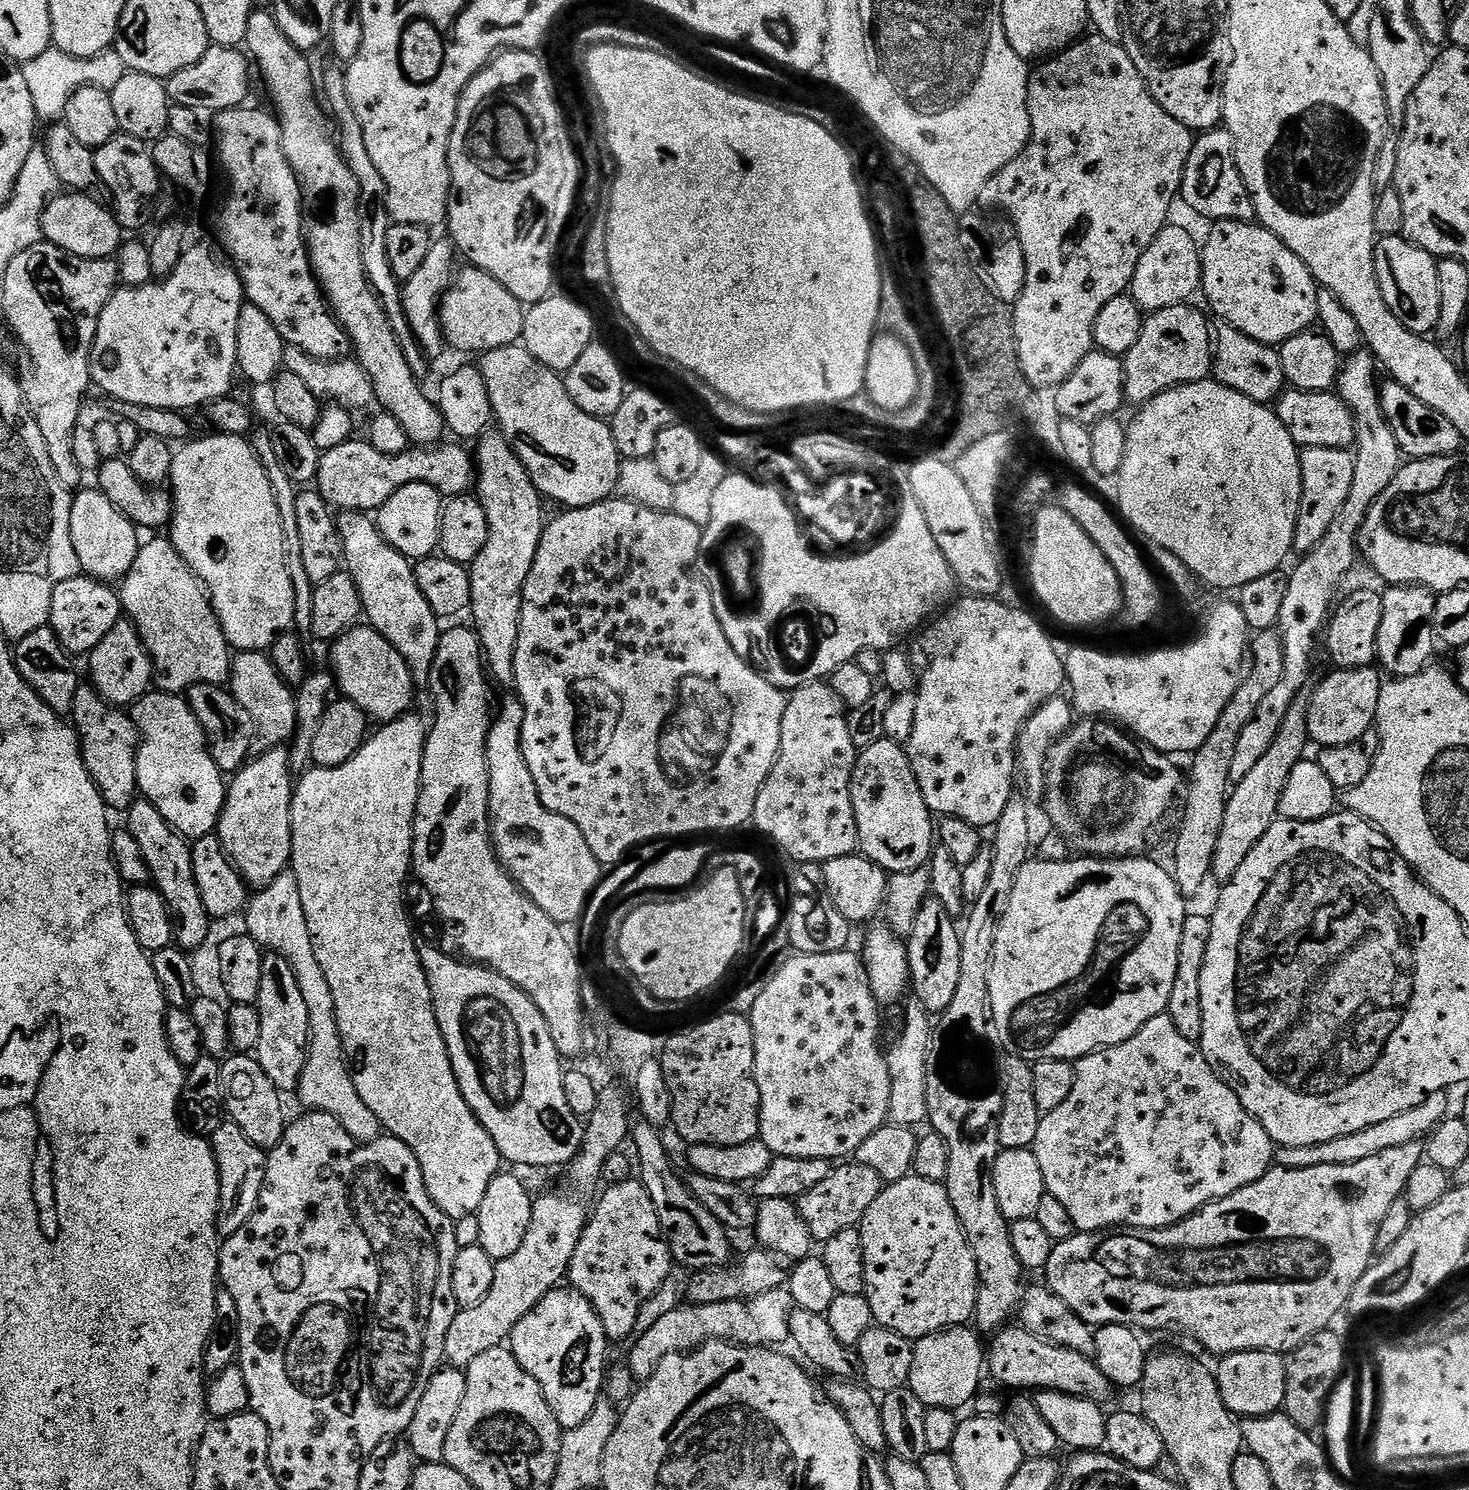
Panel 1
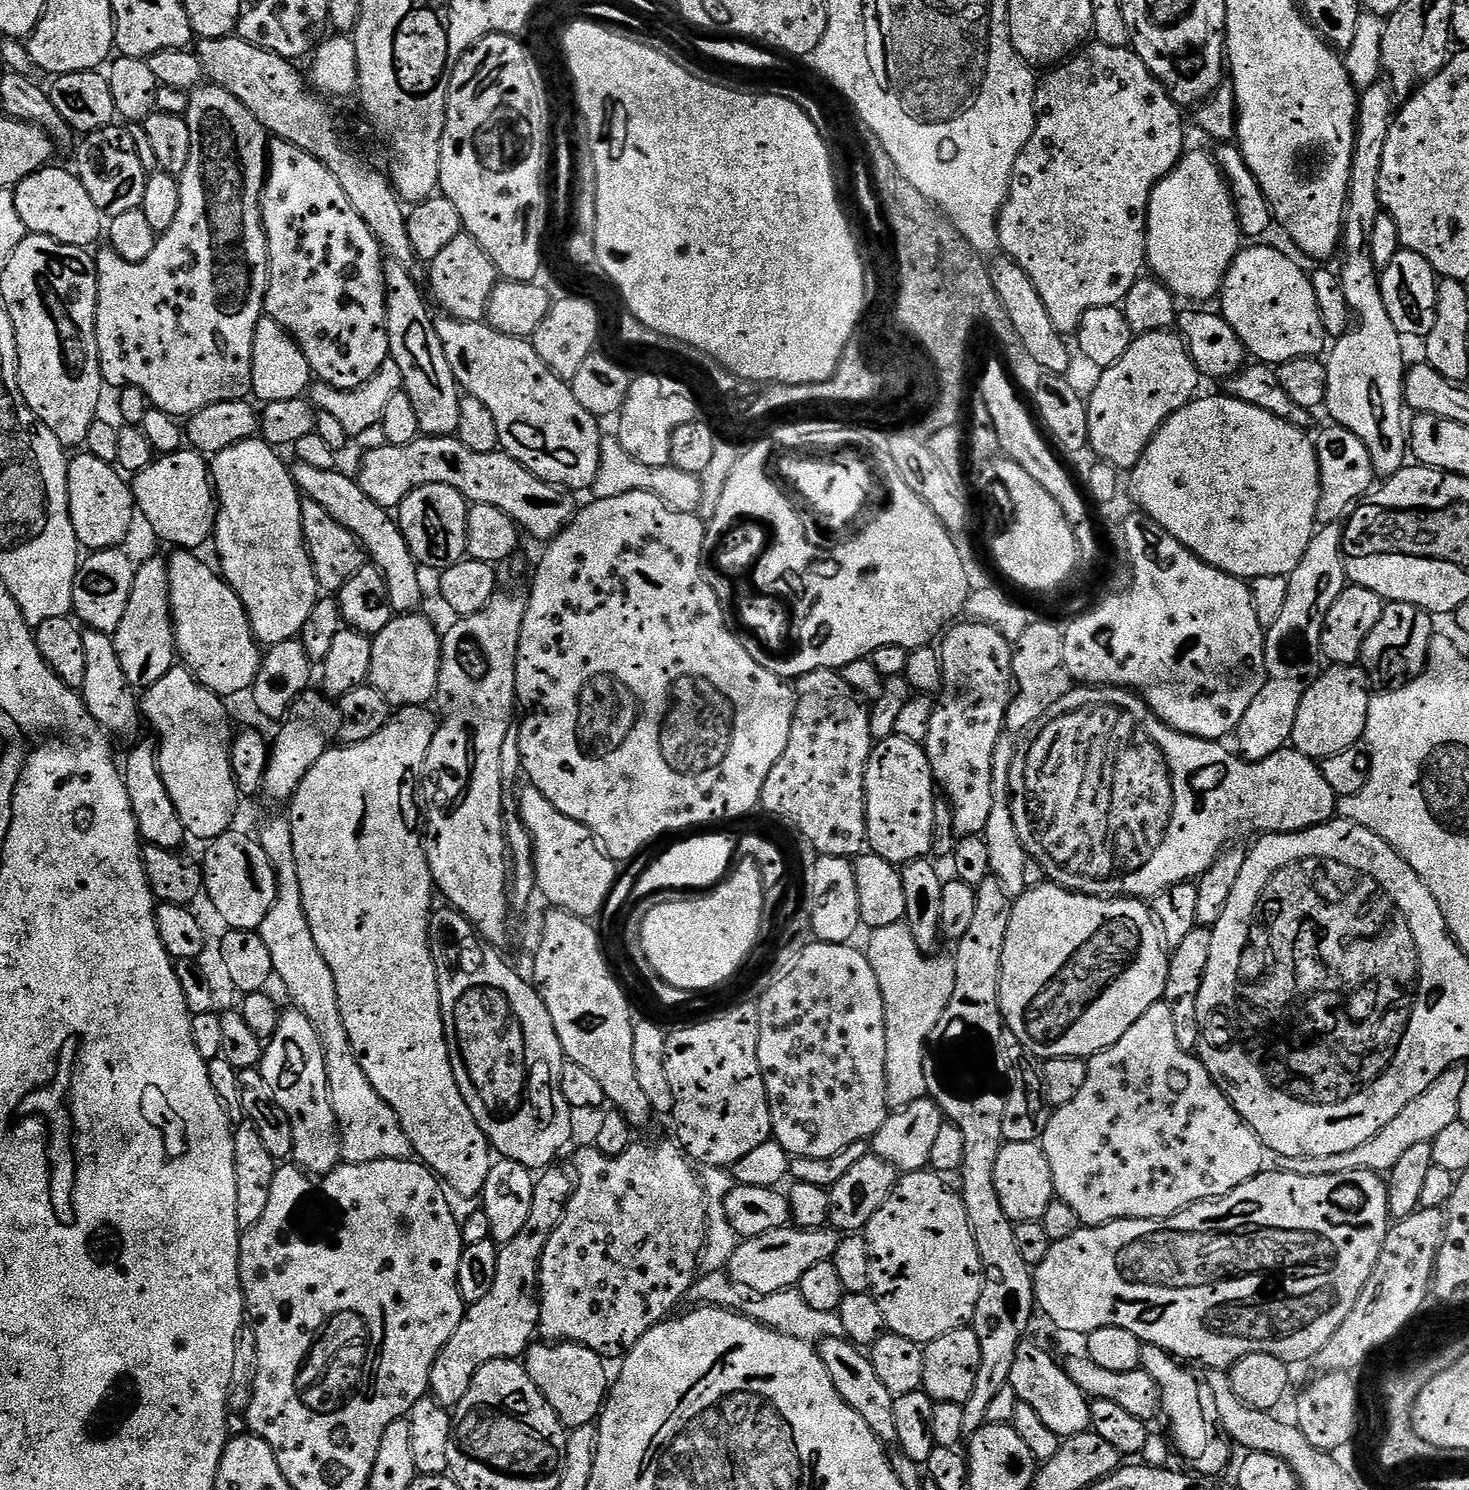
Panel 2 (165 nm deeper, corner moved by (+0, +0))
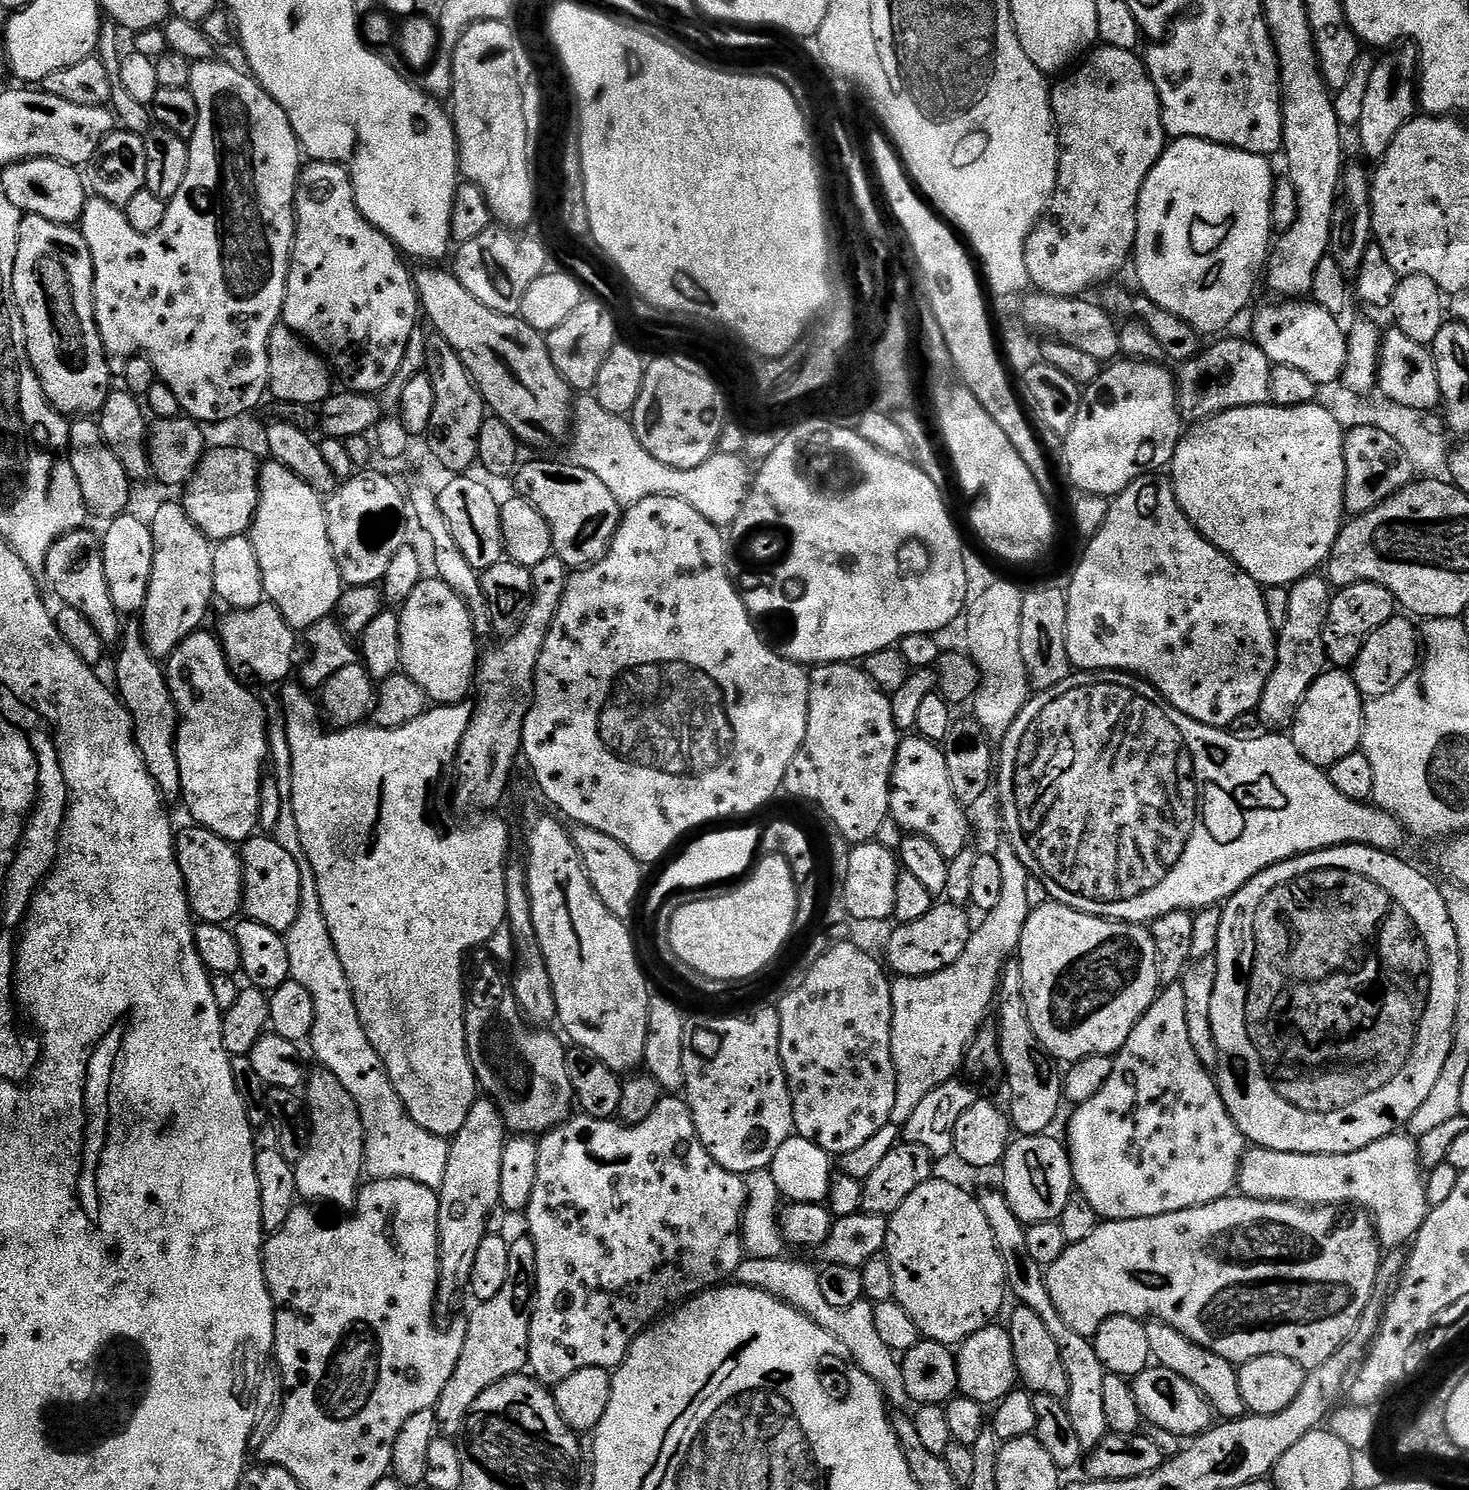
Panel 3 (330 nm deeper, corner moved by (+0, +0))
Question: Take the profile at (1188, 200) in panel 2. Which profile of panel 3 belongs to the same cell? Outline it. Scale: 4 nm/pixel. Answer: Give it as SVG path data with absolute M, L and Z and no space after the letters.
M1181 136L1173 139L1165 147L1158 162L1150 170L1146 182L1138 198L1138 230L1136 231L1136 247L1134 249L1134 264L1136 260L1136 276L1140 279L1139 291L1148 299L1153 300L1162 310L1177 316L1186 322L1197 333L1220 332L1248 303L1252 300L1252 291L1256 288L1256 279L1261 279L1268 262L1270 245L1274 240L1272 227L1272 176L1273 161L1266 156L1250 154L1237 148L1227 148L1225 144L1215 144L1209 140L1199 140L1193 136Z

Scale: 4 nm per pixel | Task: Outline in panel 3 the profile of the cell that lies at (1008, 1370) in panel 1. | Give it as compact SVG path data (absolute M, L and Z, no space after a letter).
M1149 1366L1136 1375L1131 1385L1141 1417L1148 1424L1170 1430L1170 1434L1181 1438L1195 1438L1213 1427L1214 1413L1208 1399L1194 1385L1186 1382L1186 1378L1174 1374L1174 1370Z

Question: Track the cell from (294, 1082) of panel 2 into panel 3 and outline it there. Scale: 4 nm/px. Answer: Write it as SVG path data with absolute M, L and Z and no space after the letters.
M316 1070L313 1076L311 1073L307 1077L303 1092L310 1131L308 1144L294 1164L296 1191L308 1202L321 1200L324 1204L351 1209L356 1203L356 1193L362 1184L360 1176L364 1172L364 1127L358 1110L350 1094L346 1094L342 1082L338 1082L334 1074L323 1070Z

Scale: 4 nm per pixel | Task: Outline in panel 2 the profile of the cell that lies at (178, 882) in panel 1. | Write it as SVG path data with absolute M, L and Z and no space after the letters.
M136 744L128 761L123 761L122 771L126 790L130 794L130 804L138 822L140 839L144 844L157 844L159 848L179 849L180 843L186 840L186 833L182 826L182 818L178 818L178 810L170 800L170 790L162 780L160 773L160 753L157 745Z

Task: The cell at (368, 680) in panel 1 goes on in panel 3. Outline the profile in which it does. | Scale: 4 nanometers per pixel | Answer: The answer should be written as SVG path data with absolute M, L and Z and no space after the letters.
M437 578L421 579L418 586L406 598L399 609L400 617L400 667L399 671L407 676L417 688L423 690L433 705L459 704L469 695L470 679L475 669L476 644L478 637L472 628L471 614L468 613L464 602L454 594L446 582Z

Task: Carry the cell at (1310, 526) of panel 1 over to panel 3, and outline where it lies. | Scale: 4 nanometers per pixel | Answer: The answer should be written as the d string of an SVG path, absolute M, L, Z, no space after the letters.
M1357 426L1356 428L1350 428L1345 431L1344 434L1344 461L1346 462L1346 486L1344 487L1344 510L1345 513L1351 514L1352 516L1361 516L1363 512L1369 512L1377 508L1382 502L1386 502L1389 498L1394 495L1394 493L1400 491L1400 489L1405 488L1407 484L1413 483L1414 471L1411 466L1411 458L1409 456L1409 451L1403 449L1402 446L1386 434L1385 431L1375 429L1374 426Z

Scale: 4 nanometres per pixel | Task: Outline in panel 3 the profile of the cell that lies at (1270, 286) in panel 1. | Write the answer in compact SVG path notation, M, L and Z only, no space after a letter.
M1288 298L1283 302L1272 302L1256 312L1252 320L1251 339L1266 354L1273 366L1294 366L1314 378L1319 386L1337 383L1343 377L1348 338L1345 329L1335 315L1322 306L1304 298Z

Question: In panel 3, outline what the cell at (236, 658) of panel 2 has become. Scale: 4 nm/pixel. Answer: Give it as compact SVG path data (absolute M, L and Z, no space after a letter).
M271 602L255 604L253 608L237 608L227 614L229 616L220 624L218 639L237 680L283 685L291 677L288 675L296 660L297 633L288 625L286 618L282 618L280 611Z

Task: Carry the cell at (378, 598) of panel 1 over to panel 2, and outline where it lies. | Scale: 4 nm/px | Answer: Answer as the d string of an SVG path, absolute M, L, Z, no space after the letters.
M303 462L293 463L290 468L292 481L307 499L318 502L329 514L350 534L358 538L358 542L363 546L365 553L370 557L371 563L382 570L386 578L386 586L390 594L392 611L396 614L412 614L417 611L420 603L425 603L426 597L422 587L419 586L418 574L421 565L415 556L412 555L410 546L406 538L400 533L399 523L394 519L393 513L387 508L378 506L366 490L355 479L352 480L346 473L340 472L336 468L322 470Z

